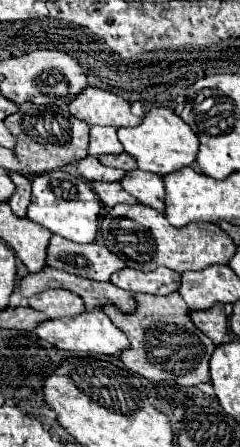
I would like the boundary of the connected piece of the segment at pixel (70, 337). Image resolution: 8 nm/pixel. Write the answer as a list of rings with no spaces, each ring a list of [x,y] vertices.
[[[86,311],[84,315],[78,315],[76,319],[50,319],[36,327],[36,335],[48,343],[52,343],[58,349],[66,351],[90,351],[98,355],[116,355],[120,357],[122,351],[130,349],[128,337],[110,321],[110,317],[102,311]]]

